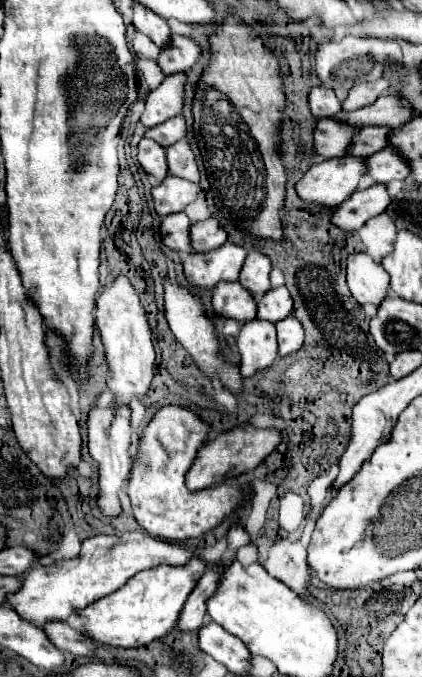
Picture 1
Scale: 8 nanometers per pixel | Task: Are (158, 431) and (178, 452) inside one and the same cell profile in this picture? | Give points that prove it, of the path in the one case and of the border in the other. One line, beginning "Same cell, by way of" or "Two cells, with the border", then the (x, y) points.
Same cell, by way of (169, 440)

